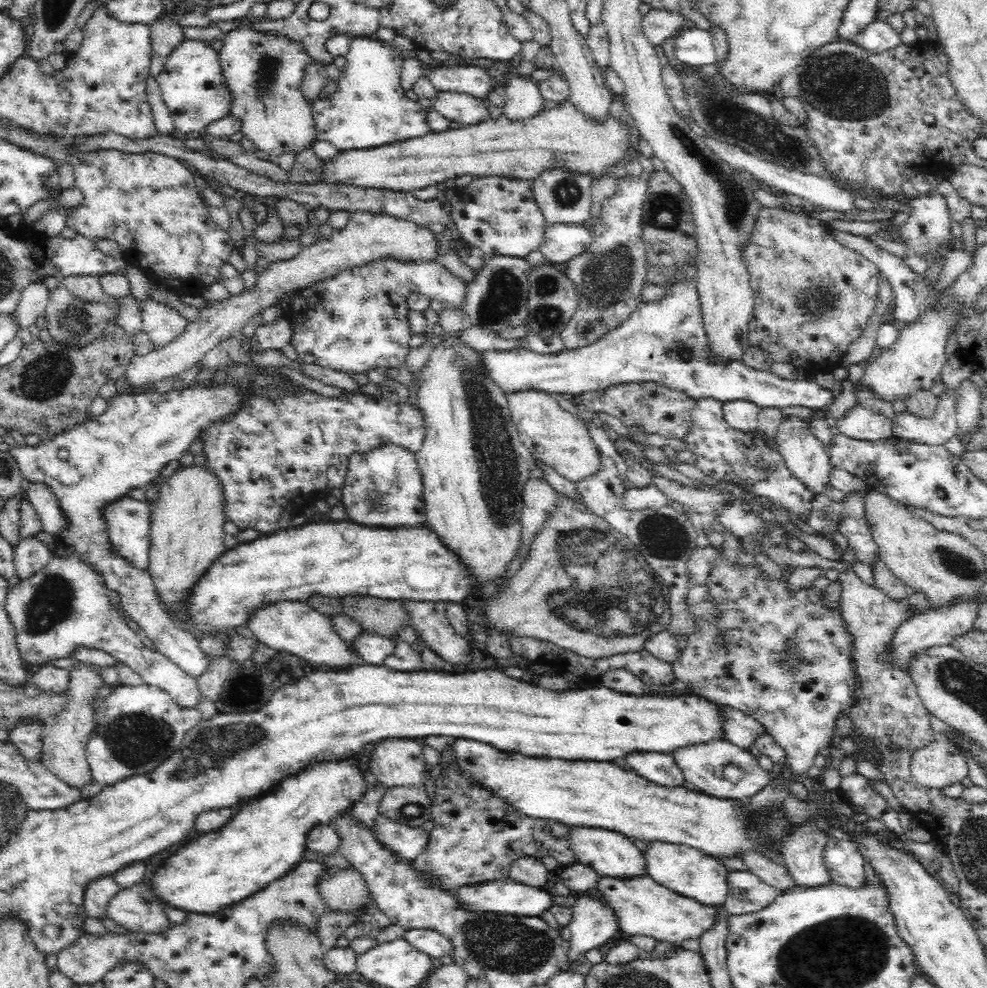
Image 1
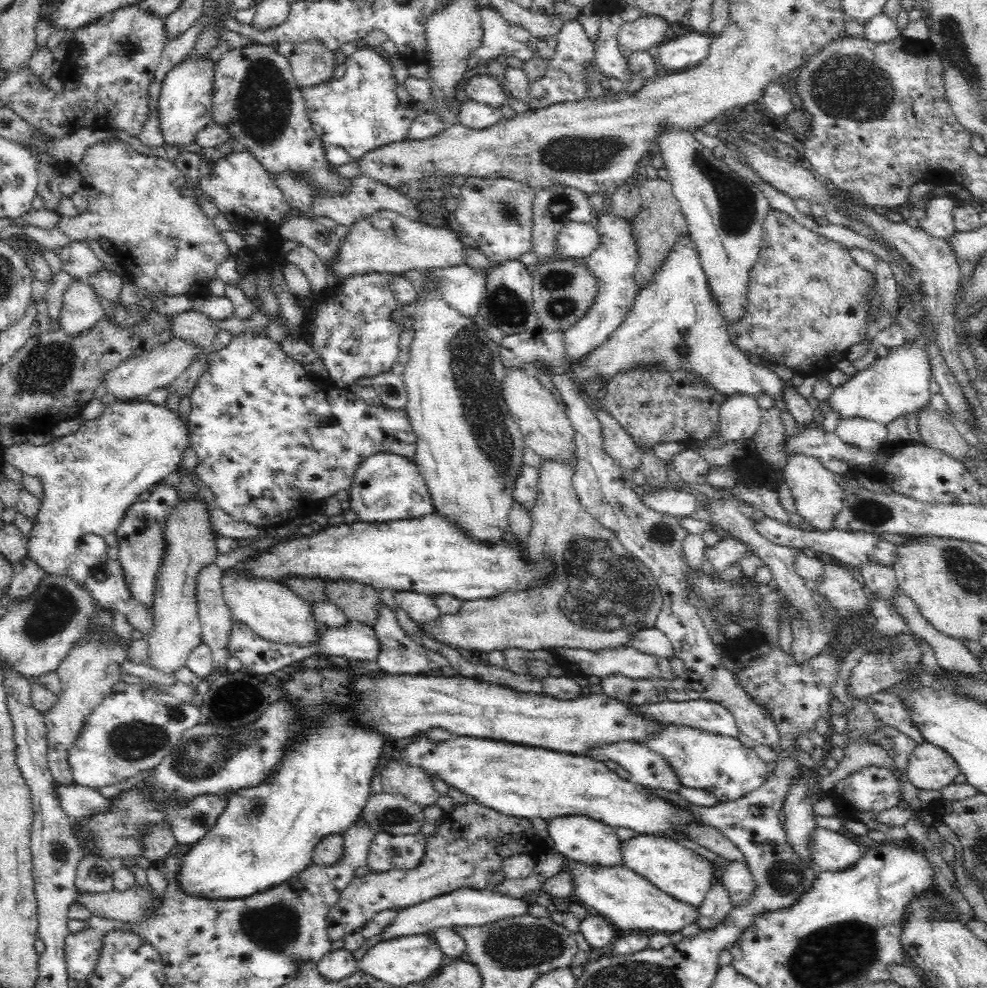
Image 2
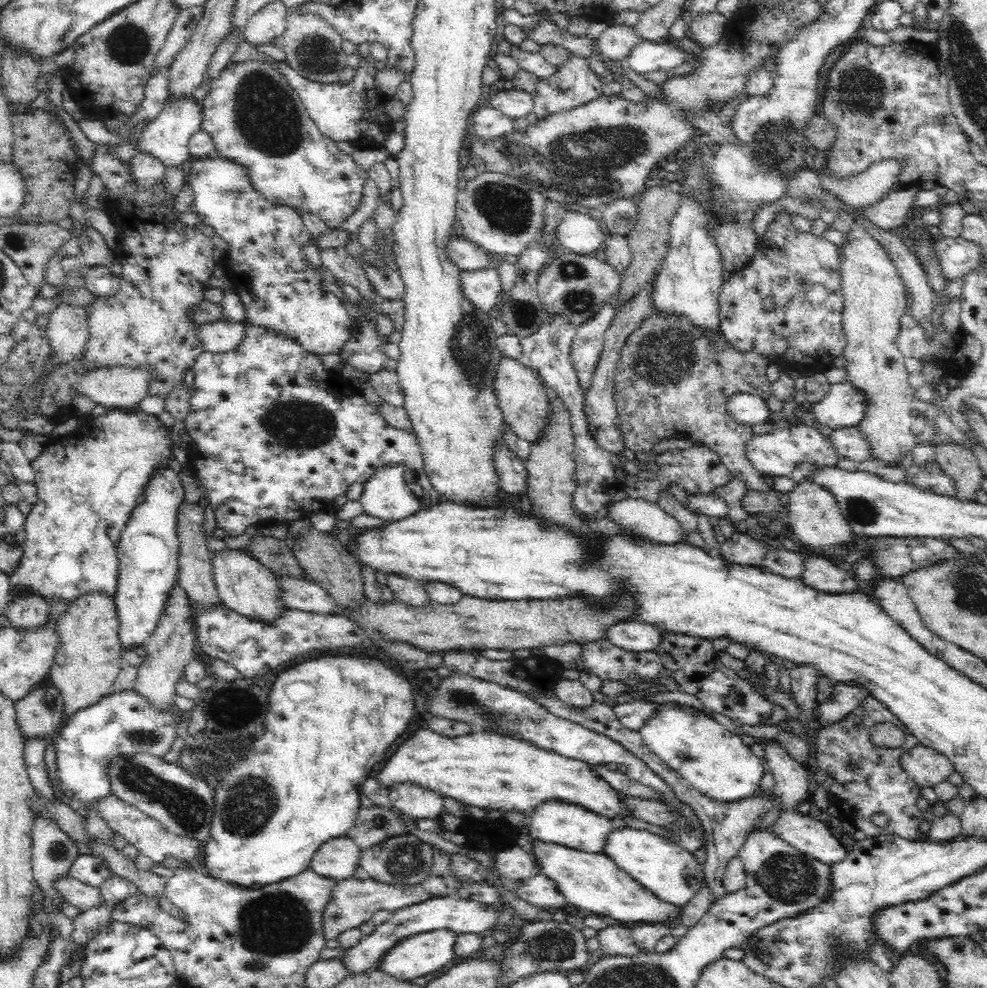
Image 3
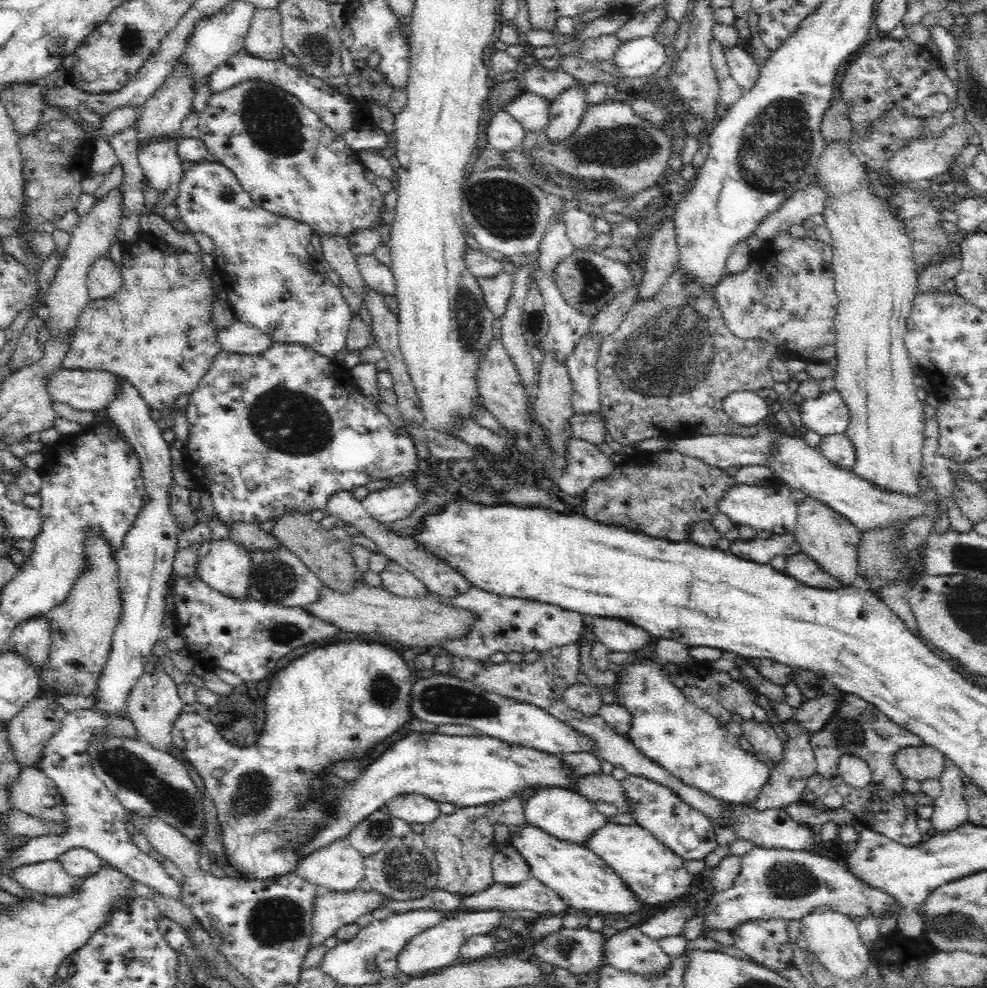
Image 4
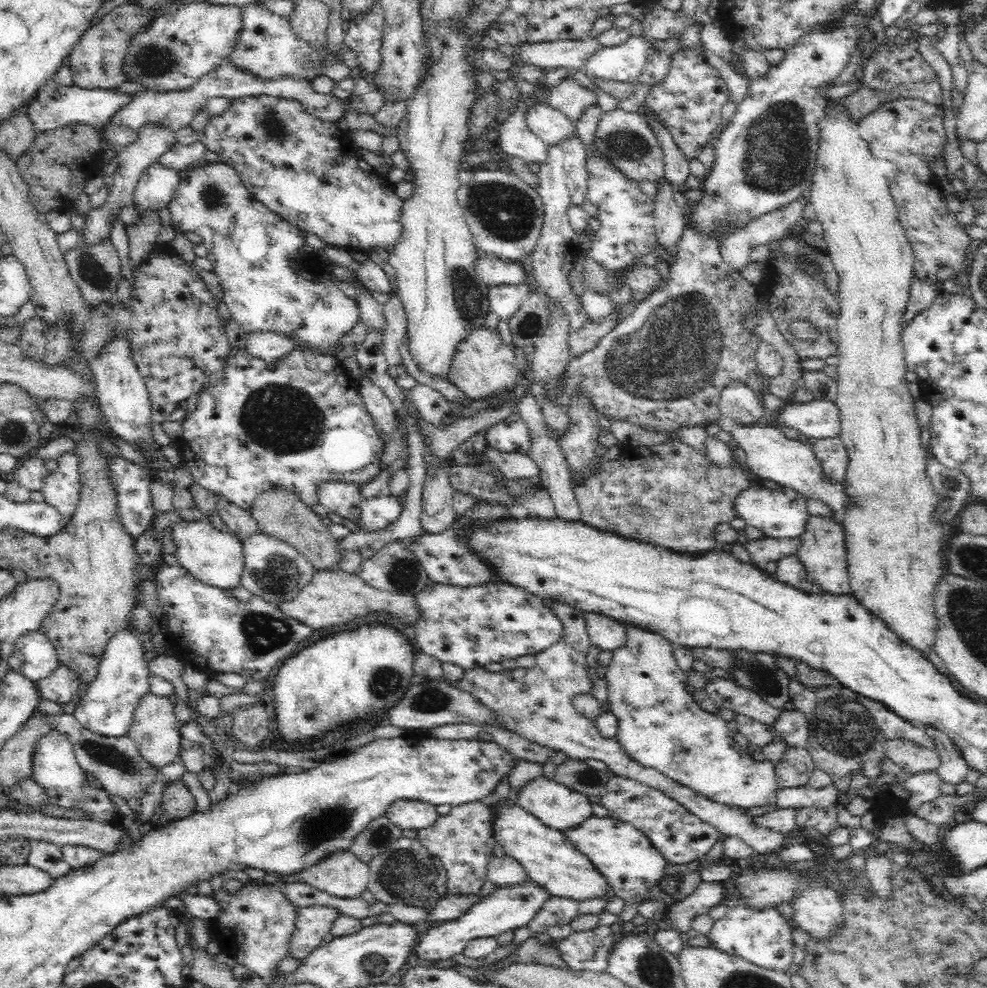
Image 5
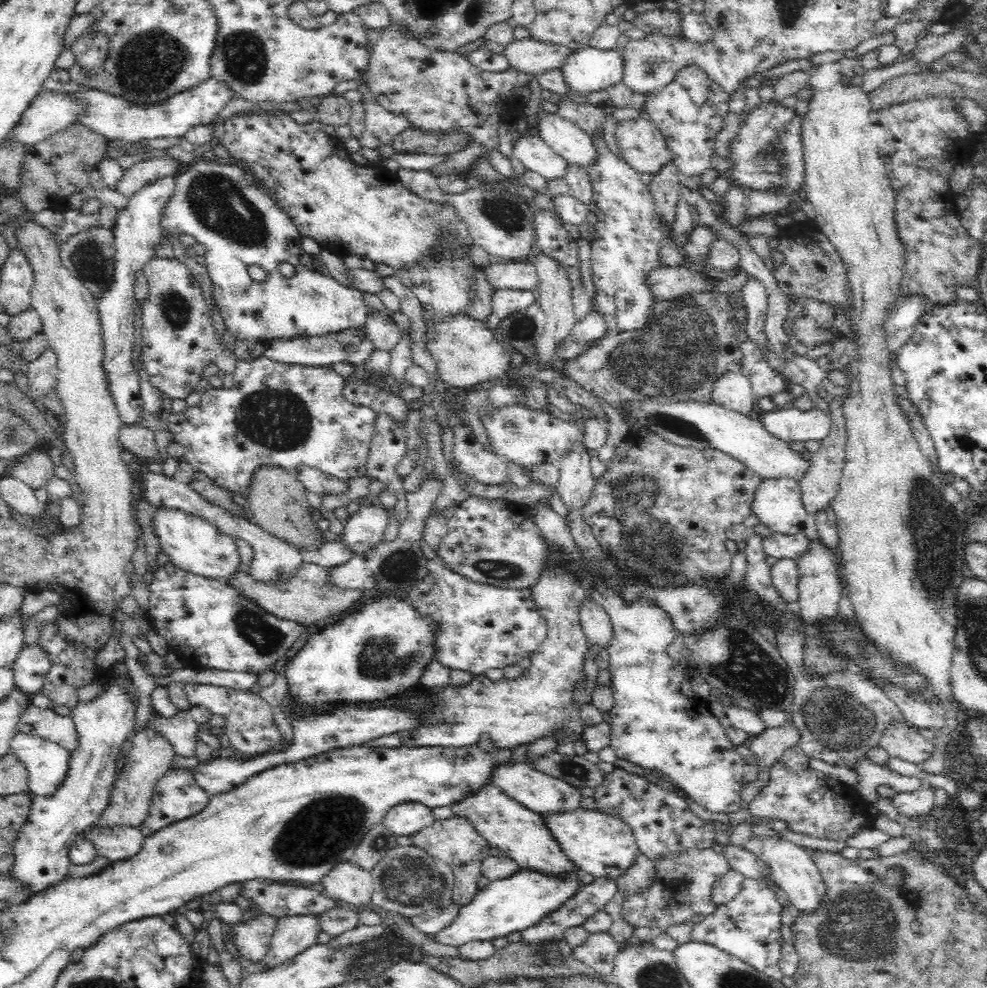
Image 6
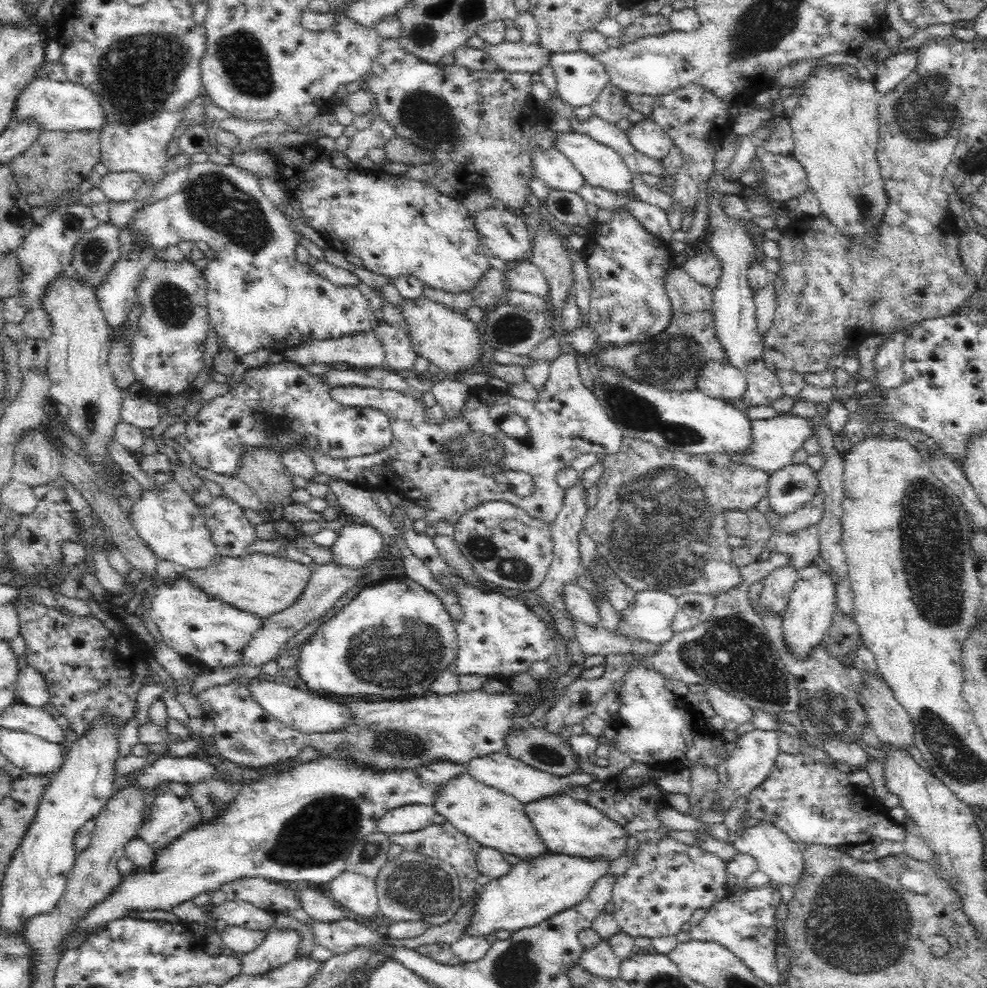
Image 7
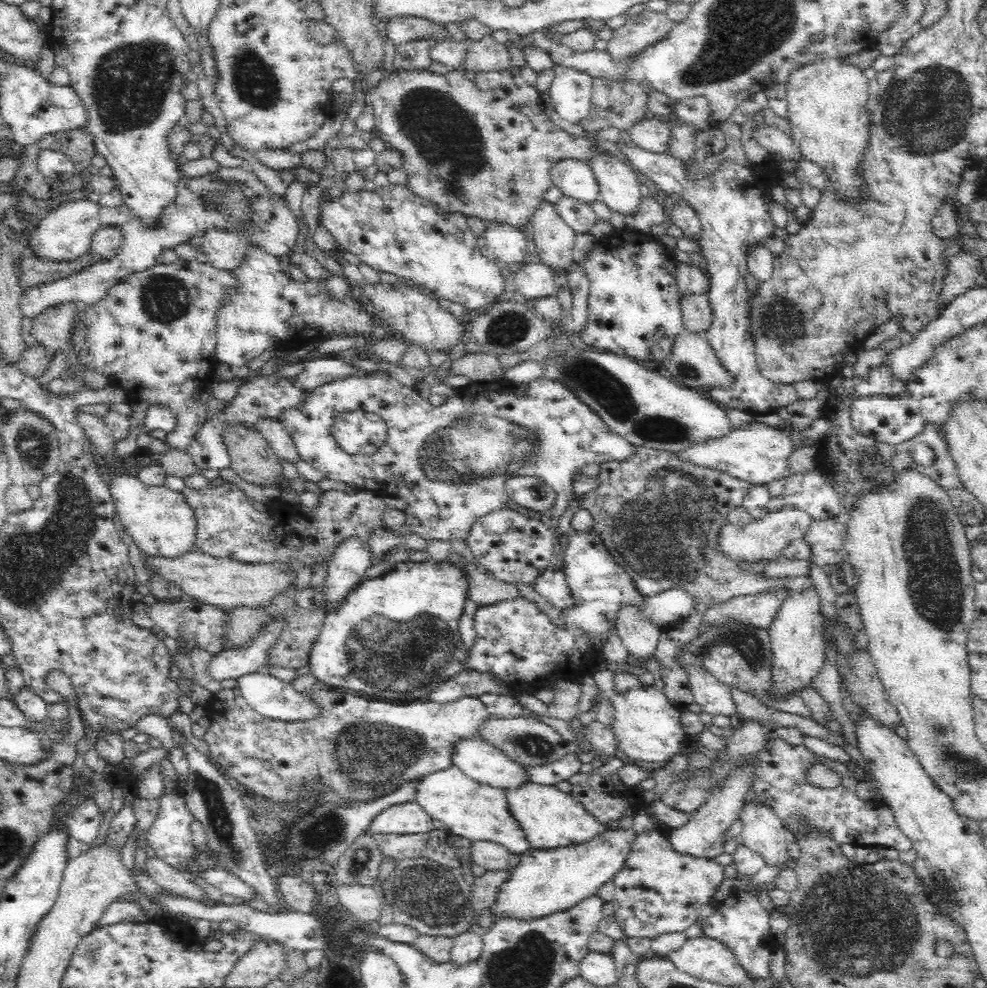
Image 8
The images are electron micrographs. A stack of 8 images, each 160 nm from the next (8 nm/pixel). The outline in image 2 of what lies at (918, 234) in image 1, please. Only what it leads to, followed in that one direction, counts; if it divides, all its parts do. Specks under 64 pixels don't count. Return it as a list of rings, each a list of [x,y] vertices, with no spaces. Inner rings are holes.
[[[933,198],[926,202],[923,207],[926,216],[919,220],[919,227],[928,234],[947,239],[956,234],[954,224],[954,208],[956,204],[950,198]]]

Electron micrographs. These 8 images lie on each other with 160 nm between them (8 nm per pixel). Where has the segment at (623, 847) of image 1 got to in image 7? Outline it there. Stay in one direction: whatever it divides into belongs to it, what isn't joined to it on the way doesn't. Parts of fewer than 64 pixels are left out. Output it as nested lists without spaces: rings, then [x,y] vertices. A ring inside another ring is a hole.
[[[506,752],[474,755],[474,758],[470,758],[469,761],[463,763],[463,766],[465,766],[467,773],[478,782],[517,798],[522,804],[538,800],[546,795],[553,795],[554,793],[566,793],[566,786],[588,786],[590,782],[596,780],[594,772],[597,772],[597,770],[593,772],[581,770],[580,772],[574,772],[570,775],[559,777],[542,772],[541,770],[536,770],[528,766],[525,762],[511,757]]]

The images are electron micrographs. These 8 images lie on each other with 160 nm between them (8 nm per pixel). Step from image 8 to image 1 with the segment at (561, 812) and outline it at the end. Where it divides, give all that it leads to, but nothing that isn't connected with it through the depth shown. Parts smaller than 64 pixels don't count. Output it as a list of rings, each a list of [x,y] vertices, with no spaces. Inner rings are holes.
[[[662,841],[648,842],[646,850],[642,850],[641,855],[645,862],[645,872],[657,884],[706,906],[715,907],[724,904],[728,888],[726,878],[730,870],[719,859],[686,845]]]

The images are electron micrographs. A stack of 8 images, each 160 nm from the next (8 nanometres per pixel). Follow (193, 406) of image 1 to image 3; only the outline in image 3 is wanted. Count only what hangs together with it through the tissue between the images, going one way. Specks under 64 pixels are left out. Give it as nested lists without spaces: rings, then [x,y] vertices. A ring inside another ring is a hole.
[[[114,408],[108,409],[106,414],[92,419],[88,424],[79,426],[76,432],[71,435],[57,437],[44,444],[40,454],[30,462],[35,472],[34,483],[37,488],[37,501],[32,505],[31,511],[26,518],[24,526],[26,536],[20,546],[22,556],[18,568],[9,576],[10,601],[17,600],[19,597],[34,595],[49,603],[54,601],[68,603],[74,601],[78,596],[82,596],[82,594],[96,594],[96,591],[106,591],[108,595],[114,598],[119,575],[117,544],[120,540],[120,534],[130,520],[131,512],[144,496],[150,474],[154,473],[160,465],[163,467],[170,462],[170,456],[172,456],[171,446],[172,441],[168,435],[168,428],[158,420],[157,416],[148,415],[144,411],[125,413]]]

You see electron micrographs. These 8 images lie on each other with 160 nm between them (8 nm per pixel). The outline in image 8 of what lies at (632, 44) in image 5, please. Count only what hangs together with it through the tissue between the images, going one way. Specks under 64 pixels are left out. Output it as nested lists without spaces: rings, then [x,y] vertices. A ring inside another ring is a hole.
[[[554,66],[554,78],[546,91],[556,114],[570,124],[586,119],[591,103],[591,77],[577,70]]]

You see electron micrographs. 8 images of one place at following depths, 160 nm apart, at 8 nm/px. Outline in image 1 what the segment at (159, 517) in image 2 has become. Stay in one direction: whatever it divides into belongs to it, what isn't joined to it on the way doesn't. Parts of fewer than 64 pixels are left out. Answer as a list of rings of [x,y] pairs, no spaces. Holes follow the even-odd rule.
[[[128,496],[105,508],[110,541],[122,558],[140,572],[146,571],[149,564],[150,506]]]

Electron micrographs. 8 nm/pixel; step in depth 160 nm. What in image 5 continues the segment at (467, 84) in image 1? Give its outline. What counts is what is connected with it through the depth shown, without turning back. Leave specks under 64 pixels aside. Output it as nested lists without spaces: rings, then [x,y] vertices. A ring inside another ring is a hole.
[[[536,103],[530,107],[527,110],[526,121],[530,131],[540,138],[548,148],[559,146],[578,137],[575,124],[560,110],[551,108],[546,103]]]

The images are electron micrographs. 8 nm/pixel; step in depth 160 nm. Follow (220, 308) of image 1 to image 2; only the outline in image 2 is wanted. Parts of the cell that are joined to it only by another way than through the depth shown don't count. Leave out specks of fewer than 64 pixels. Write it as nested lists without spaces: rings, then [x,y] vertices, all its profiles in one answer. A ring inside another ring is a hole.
[[[381,210],[370,214],[368,218],[356,222],[349,227],[347,236],[340,246],[339,260],[332,266],[326,267],[327,272],[333,272],[341,278],[368,273],[398,273],[403,274],[410,270],[424,269],[440,270],[467,264],[469,256],[467,250],[470,243],[458,236],[452,227],[436,228],[424,226],[418,220],[412,220],[394,211]],[[172,340],[142,356],[127,358],[118,366],[112,367],[112,370],[105,372],[101,378],[102,386],[106,388],[107,394],[121,403],[133,403],[145,399],[153,390],[166,388],[175,378],[178,378],[182,371],[190,366],[198,352],[199,350],[187,342]]]

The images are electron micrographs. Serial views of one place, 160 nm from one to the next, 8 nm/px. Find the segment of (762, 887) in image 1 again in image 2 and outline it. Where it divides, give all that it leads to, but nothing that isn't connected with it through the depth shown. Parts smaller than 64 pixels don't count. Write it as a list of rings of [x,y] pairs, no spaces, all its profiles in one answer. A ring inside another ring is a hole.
[[[744,860],[730,861],[725,866],[723,884],[733,905],[739,905],[745,901],[755,888],[752,874]]]

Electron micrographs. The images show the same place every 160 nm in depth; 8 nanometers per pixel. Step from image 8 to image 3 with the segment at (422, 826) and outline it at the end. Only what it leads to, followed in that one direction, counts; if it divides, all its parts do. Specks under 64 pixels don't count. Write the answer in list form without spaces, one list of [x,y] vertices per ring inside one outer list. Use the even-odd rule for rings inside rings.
[[[411,784],[392,786],[392,792],[398,792],[398,798],[390,799],[390,806],[414,820],[434,820],[444,812],[444,800],[435,792]]]

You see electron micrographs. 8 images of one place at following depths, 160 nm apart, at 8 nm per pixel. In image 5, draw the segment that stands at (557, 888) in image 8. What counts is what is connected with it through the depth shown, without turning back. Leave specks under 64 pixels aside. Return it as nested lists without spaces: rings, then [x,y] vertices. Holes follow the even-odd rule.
[[[532,880],[518,882],[512,886],[497,886],[491,893],[482,895],[460,918],[440,922],[428,928],[424,934],[418,936],[418,941],[413,947],[414,952],[421,960],[436,962],[452,958],[462,953],[468,942],[476,938],[495,938],[504,932],[527,927],[550,897],[548,889],[540,887]]]

